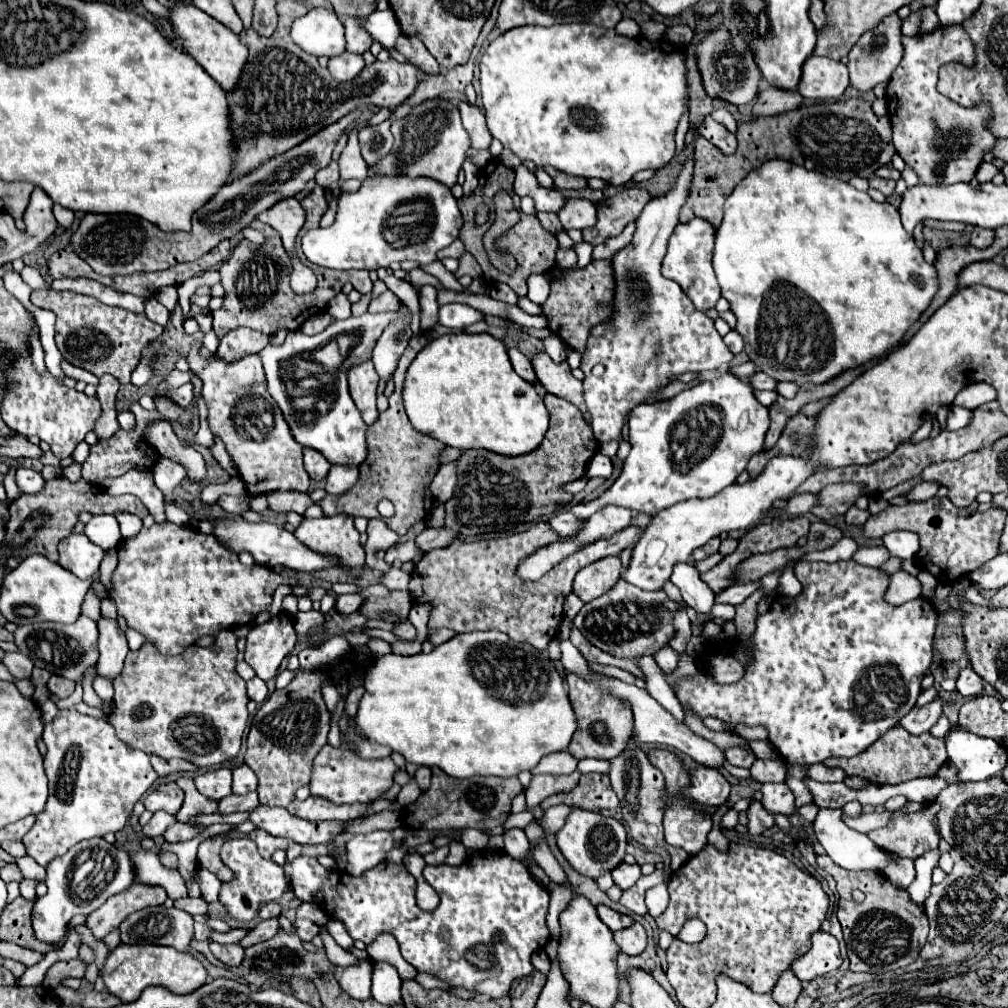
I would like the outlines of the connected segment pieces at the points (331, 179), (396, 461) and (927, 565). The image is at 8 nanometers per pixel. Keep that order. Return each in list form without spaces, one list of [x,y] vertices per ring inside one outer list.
[[[331,161],[325,169],[321,169],[317,175],[315,175],[315,181],[321,185],[321,187],[329,187],[333,183],[339,181],[339,167],[337,167],[337,161]]]
[[[425,335],[413,337],[409,347],[405,349],[405,355],[399,359],[399,365],[393,373],[395,391],[389,397],[389,407],[367,429],[369,455],[359,467],[361,477],[347,493],[343,493],[343,495],[325,495],[325,499],[319,503],[323,507],[325,515],[337,515],[337,513],[345,511],[347,515],[353,515],[353,517],[361,515],[365,519],[373,519],[373,517],[379,519],[381,515],[377,511],[377,503],[381,499],[389,499],[395,505],[395,515],[393,517],[383,517],[383,521],[387,523],[387,527],[391,527],[399,535],[405,535],[407,529],[415,521],[425,519],[429,515],[433,501],[425,501],[425,493],[427,493],[427,487],[429,487],[431,479],[435,477],[435,473],[439,469],[437,455],[445,445],[441,441],[417,431],[411,425],[411,421],[405,413],[405,407],[403,407],[405,373],[407,373],[407,367],[411,365],[411,361],[415,359],[415,355],[423,349],[423,345],[427,345]]]
[[[933,497],[927,501],[911,501],[907,505],[891,505],[885,511],[871,515],[869,521],[863,525],[867,537],[883,537],[885,533],[907,529],[919,533],[921,549],[915,555],[917,567],[927,569],[933,573],[939,581],[953,583],[959,577],[979,569],[989,559],[993,559],[999,553],[999,539],[1005,527],[1007,511],[991,507],[987,511],[977,509],[979,503],[973,501],[967,511],[969,515],[959,515],[959,507],[951,503],[949,497]]]

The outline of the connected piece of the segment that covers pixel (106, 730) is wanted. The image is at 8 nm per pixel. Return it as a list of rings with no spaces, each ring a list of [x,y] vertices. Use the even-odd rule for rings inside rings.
[[[59,709],[57,717],[45,725],[43,741],[47,745],[45,773],[49,777],[49,799],[45,809],[37,815],[31,831],[23,837],[23,845],[29,857],[33,857],[41,867],[47,867],[55,857],[61,857],[69,851],[69,847],[83,839],[103,837],[105,833],[121,831],[133,811],[133,805],[155,783],[159,775],[151,767],[149,755],[123,743],[115,735],[115,729],[113,725],[109,725],[107,719],[89,717],[79,713],[77,709]]]

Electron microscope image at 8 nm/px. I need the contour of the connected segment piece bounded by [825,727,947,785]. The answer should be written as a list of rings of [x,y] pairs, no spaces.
[[[893,727],[893,731],[887,731],[869,751],[863,751],[861,755],[853,759],[827,759],[827,767],[841,767],[847,775],[859,775],[865,777],[871,783],[877,785],[897,785],[915,777],[935,777],[941,769],[941,765],[947,761],[947,735],[935,737],[931,733],[923,735],[911,735],[903,727]]]

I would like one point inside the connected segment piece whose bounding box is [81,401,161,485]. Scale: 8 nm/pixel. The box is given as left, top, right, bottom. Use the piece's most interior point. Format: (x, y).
(126, 450)

